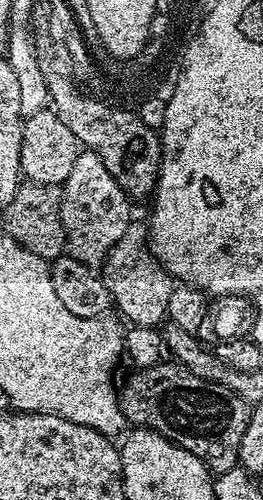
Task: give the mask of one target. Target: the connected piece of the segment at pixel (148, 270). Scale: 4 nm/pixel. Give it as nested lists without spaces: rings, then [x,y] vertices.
[[[133,223],[126,227],[122,239],[114,243],[102,262],[102,278],[108,285],[113,306],[120,308],[119,316],[125,322],[128,320],[133,326],[156,327],[168,317],[174,278],[152,254],[152,247],[148,244],[148,230],[143,224],[140,226],[139,223]]]

